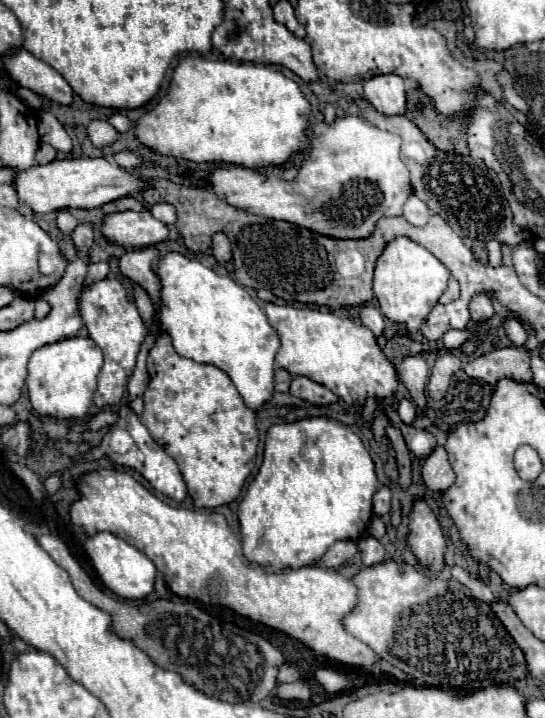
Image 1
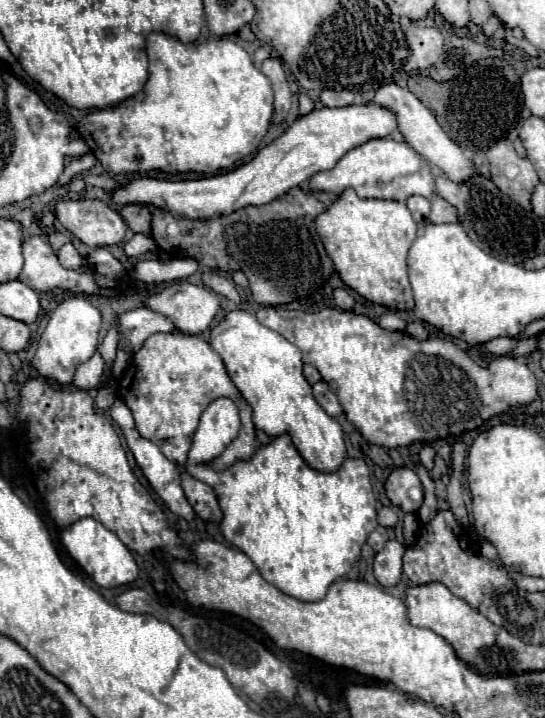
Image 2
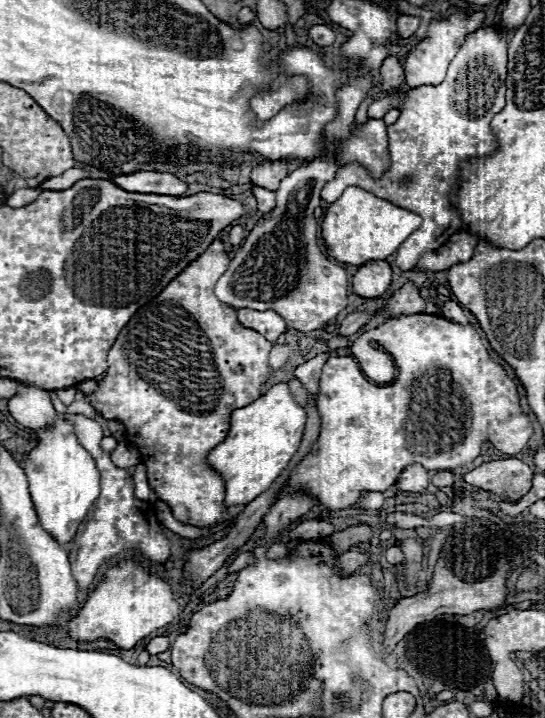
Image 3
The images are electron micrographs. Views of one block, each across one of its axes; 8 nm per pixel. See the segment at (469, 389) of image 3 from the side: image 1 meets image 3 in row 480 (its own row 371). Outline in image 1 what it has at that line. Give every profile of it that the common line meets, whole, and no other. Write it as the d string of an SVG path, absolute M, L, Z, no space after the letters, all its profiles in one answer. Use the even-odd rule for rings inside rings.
M266 304L264 308L270 326L280 338L276 366L288 370L292 376L308 376L314 382L328 386L336 396L348 404L362 406L366 398L394 396L398 374L378 348L374 334L350 320L319 309L295 308L290 305Z

